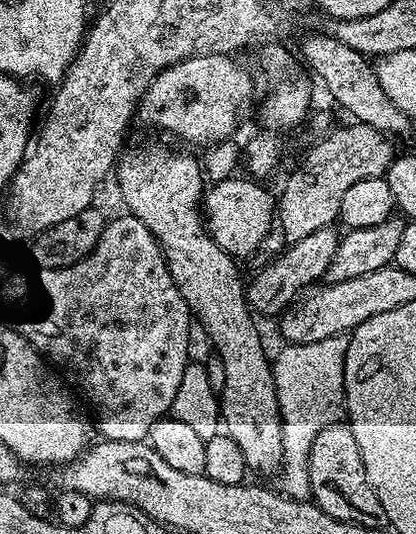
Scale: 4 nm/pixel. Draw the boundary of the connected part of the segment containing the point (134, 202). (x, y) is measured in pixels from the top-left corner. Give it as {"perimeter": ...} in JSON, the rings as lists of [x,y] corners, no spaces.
{"perimeter":[[[147,146],[144,150],[135,150],[132,154],[124,153],[121,158],[121,165],[118,167],[119,172],[119,194],[123,197],[123,202],[126,209],[133,215],[137,216],[137,220],[141,220],[141,224],[145,224],[145,228],[149,228],[149,232],[153,232],[153,236],[159,241],[160,248],[163,249],[163,259],[167,261],[169,272],[173,276],[173,284],[177,284],[177,292],[181,292],[181,296],[187,301],[187,308],[192,315],[203,325],[205,333],[211,337],[214,353],[219,354],[225,366],[225,384],[219,394],[219,408],[221,411],[221,426],[225,433],[241,448],[241,453],[245,456],[245,464],[248,471],[259,474],[274,475],[279,467],[283,464],[283,421],[279,415],[279,401],[277,400],[277,392],[275,391],[275,371],[273,369],[272,359],[267,359],[267,354],[263,351],[263,338],[259,335],[259,330],[255,327],[253,311],[245,297],[245,282],[244,279],[239,279],[239,270],[236,259],[230,254],[225,253],[223,249],[216,244],[211,235],[207,232],[205,219],[201,213],[201,199],[205,193],[205,181],[203,182],[203,170],[199,167],[199,162],[191,154],[186,154],[183,150],[170,150],[167,146]]]}

